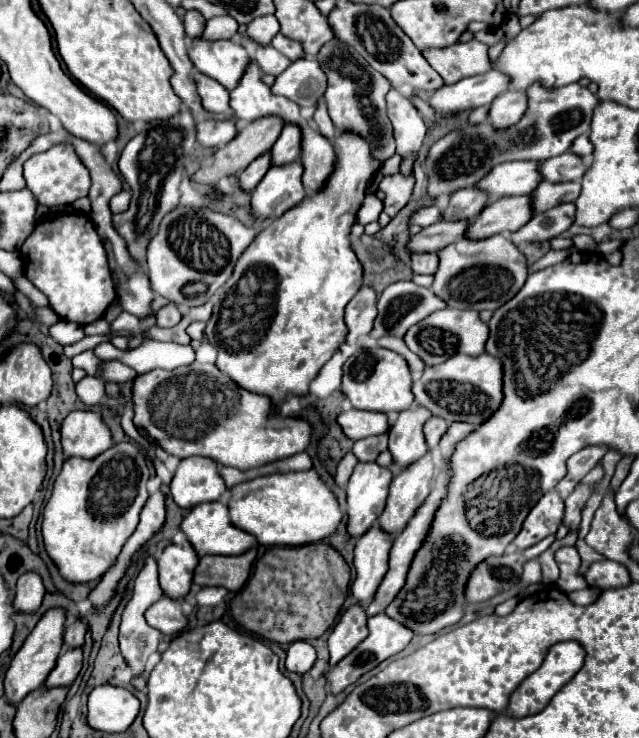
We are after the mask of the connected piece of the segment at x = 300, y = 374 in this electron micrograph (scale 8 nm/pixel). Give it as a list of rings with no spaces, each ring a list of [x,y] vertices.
[[[342,132],[334,140],[336,164],[328,176],[328,184],[314,196],[304,198],[284,216],[270,220],[254,242],[238,258],[232,278],[222,286],[220,300],[214,306],[206,326],[206,336],[218,348],[216,366],[232,376],[236,384],[250,392],[270,396],[278,408],[288,394],[304,396],[320,368],[332,358],[344,340],[344,308],[356,294],[356,280],[362,276],[362,266],[350,248],[350,230],[356,224],[356,214],[366,196],[366,184],[376,174],[376,158],[370,144],[356,132]]]

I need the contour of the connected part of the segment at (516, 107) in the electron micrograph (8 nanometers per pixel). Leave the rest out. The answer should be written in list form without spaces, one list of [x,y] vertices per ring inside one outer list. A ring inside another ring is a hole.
[[[504,92],[496,96],[496,100],[490,106],[488,120],[494,130],[506,130],[520,122],[526,108],[526,94],[522,92]]]

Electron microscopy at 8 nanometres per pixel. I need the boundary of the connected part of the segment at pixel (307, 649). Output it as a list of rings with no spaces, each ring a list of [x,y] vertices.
[[[298,640],[292,642],[288,648],[288,656],[286,656],[286,668],[290,672],[308,672],[316,662],[316,648],[310,642]]]

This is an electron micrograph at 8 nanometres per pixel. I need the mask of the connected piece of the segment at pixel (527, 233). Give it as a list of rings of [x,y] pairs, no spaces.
[[[558,204],[550,208],[548,212],[534,214],[528,224],[524,224],[520,230],[512,234],[514,244],[522,242],[536,242],[536,240],[552,240],[554,236],[566,232],[576,218],[576,206],[570,204]]]

